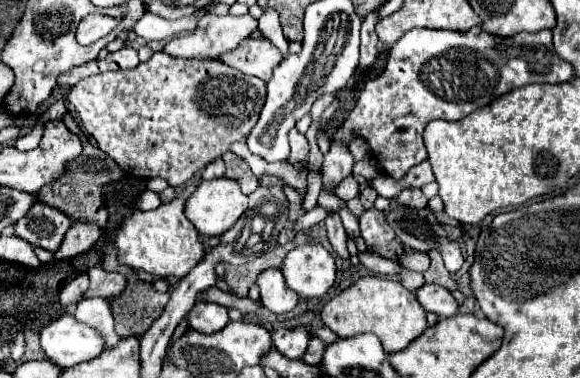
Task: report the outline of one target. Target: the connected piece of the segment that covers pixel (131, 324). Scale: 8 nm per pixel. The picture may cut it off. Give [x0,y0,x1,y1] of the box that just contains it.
[102,245,170,339]

